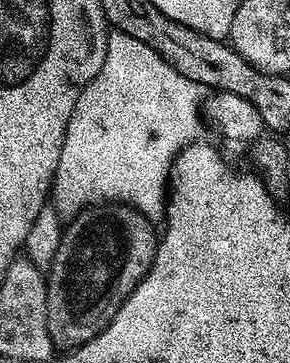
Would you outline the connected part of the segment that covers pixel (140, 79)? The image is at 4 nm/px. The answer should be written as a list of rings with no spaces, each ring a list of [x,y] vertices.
[[[111,31],[106,38],[104,66],[84,86],[76,98],[72,118],[68,118],[68,130],[60,150],[60,162],[52,185],[52,207],[62,218],[73,218],[84,208],[113,202],[130,204],[152,222],[166,215],[170,166],[187,144],[195,143],[202,132],[202,120],[198,108],[204,104],[202,85],[184,78],[152,46],[144,46],[128,34]]]

